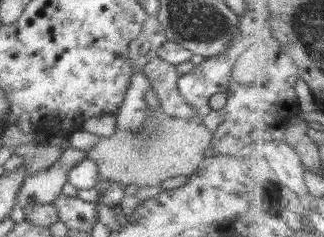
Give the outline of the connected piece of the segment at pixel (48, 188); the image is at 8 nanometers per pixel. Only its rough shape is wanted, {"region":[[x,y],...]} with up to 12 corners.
{"region":[[62,148],[48,168],[26,176],[17,199],[24,210],[52,206],[84,151]]}

